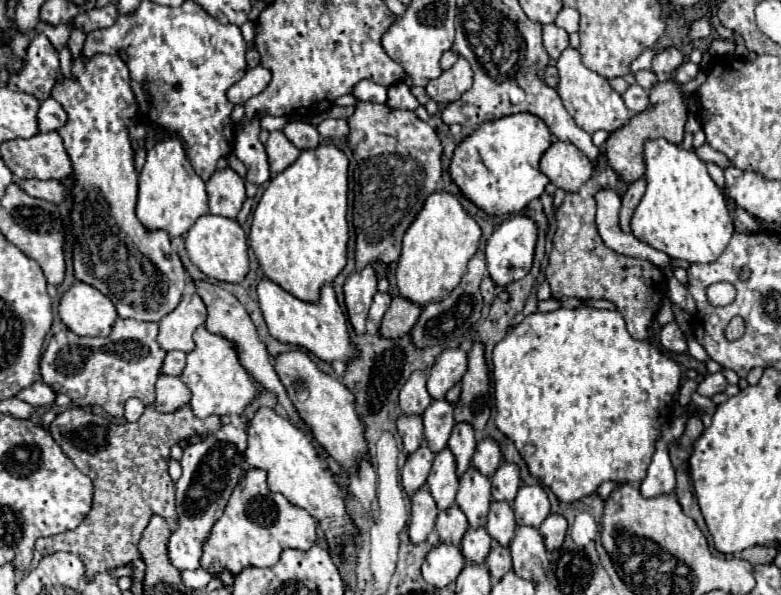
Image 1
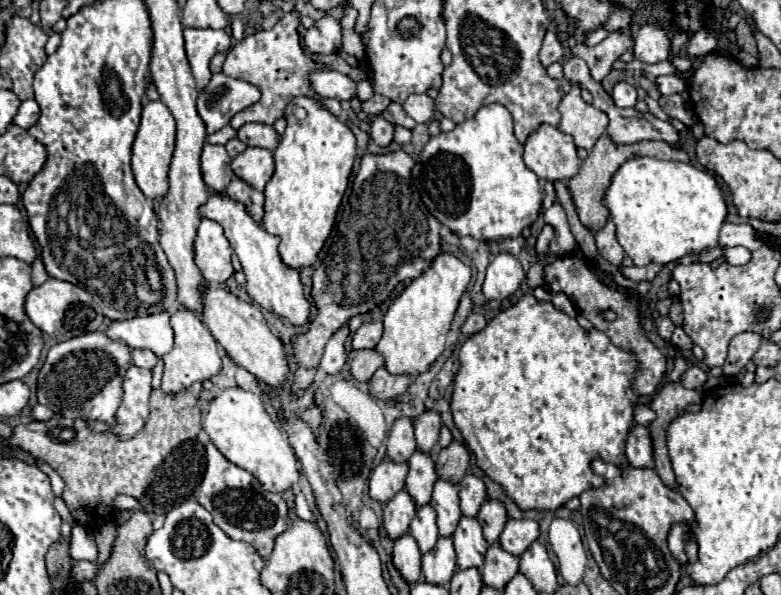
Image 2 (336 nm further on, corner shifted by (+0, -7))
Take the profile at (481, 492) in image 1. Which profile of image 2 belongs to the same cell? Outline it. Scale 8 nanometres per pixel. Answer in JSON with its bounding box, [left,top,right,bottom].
[452,516,488,568]

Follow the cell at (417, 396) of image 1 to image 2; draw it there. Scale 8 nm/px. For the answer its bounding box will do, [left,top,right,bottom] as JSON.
[388,418,416,462]

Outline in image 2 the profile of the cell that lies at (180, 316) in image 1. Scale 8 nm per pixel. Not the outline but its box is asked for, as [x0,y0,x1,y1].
[106,312,174,360]

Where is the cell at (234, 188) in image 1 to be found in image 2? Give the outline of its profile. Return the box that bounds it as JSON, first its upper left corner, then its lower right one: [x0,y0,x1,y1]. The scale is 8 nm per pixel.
[202,142,234,194]

